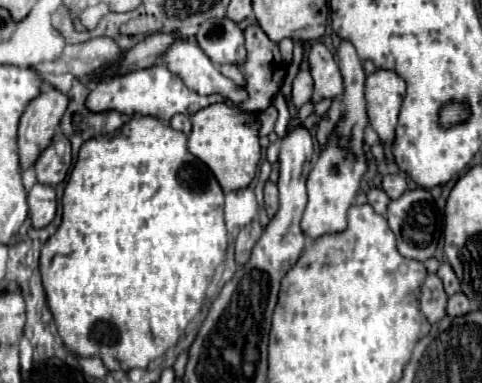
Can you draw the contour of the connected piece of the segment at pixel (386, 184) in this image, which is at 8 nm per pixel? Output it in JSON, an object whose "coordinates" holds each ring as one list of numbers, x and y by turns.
{"coordinates":[[387,174,383,176,383,190,389,194,389,198,399,198,407,190,407,182,399,174]]}

